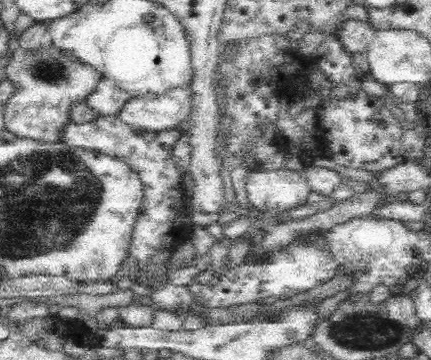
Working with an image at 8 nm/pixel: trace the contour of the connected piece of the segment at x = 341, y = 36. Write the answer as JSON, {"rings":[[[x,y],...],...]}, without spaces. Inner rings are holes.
{"rings":[[[348,19],[342,21],[336,30],[336,37],[351,54],[367,52],[377,30],[368,21]]]}

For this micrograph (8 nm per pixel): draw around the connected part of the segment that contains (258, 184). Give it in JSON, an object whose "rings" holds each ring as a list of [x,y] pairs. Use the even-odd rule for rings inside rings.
{"rings":[[[284,168],[248,170],[244,190],[249,204],[260,214],[266,211],[280,213],[296,207],[310,194],[301,173]]]}

